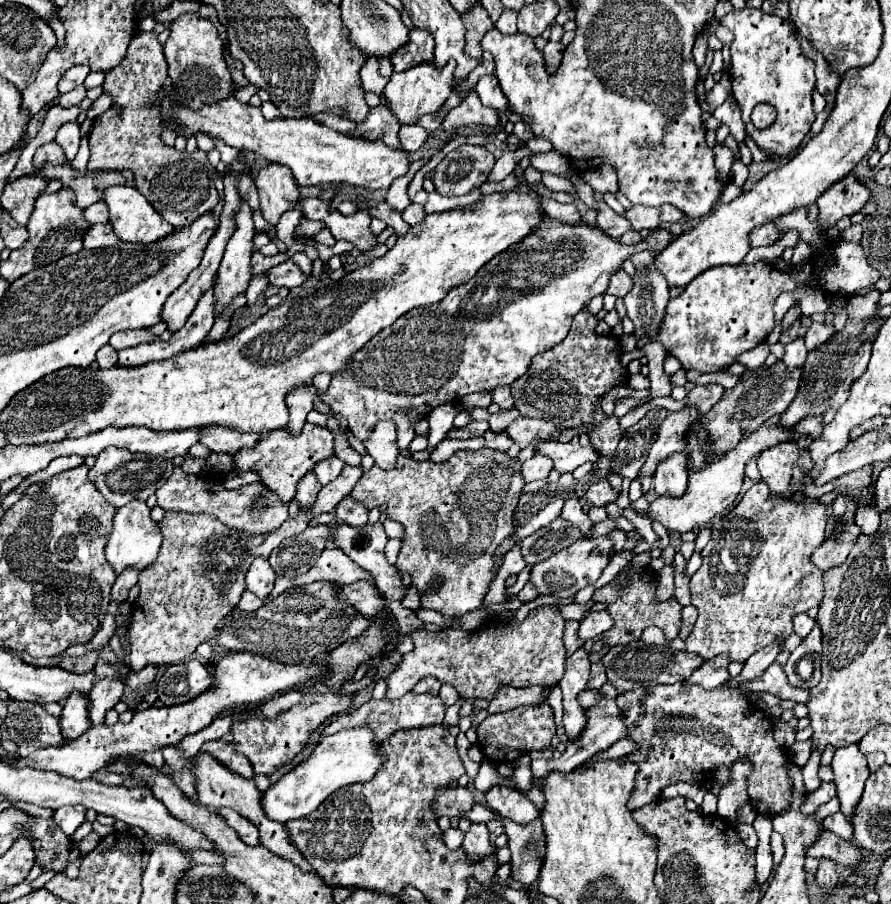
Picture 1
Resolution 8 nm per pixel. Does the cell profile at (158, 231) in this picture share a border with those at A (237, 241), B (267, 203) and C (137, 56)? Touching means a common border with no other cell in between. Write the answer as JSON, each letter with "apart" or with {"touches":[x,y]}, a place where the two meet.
{"A":"apart","B":"apart","C":{"touches":[152,206]}}

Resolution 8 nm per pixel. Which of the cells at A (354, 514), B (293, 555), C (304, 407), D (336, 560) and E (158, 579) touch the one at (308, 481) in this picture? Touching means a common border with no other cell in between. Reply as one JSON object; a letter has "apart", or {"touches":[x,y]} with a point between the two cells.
{"A":"apart","B":"apart","C":"apart","D":"apart","E":{"touches":[314,501]}}

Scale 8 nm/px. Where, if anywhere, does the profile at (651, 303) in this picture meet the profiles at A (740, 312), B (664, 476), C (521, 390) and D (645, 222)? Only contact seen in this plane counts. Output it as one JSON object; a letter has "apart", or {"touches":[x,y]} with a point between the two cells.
{"A":{"touches":[662,319]},"B":"apart","C":{"touches":[621,344]},"D":"apart"}

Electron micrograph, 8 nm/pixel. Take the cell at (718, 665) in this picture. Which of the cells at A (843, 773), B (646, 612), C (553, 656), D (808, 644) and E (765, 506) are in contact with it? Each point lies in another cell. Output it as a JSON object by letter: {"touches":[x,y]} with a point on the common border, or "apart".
{"A":"apart","B":"apart","C":"apart","D":"apart","E":{"touches":[719,653]}}

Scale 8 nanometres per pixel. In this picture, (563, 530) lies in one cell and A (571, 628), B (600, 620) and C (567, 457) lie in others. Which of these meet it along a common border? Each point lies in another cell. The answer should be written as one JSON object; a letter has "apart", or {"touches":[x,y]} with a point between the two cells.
{"A":"apart","B":"apart","C":"apart"}

